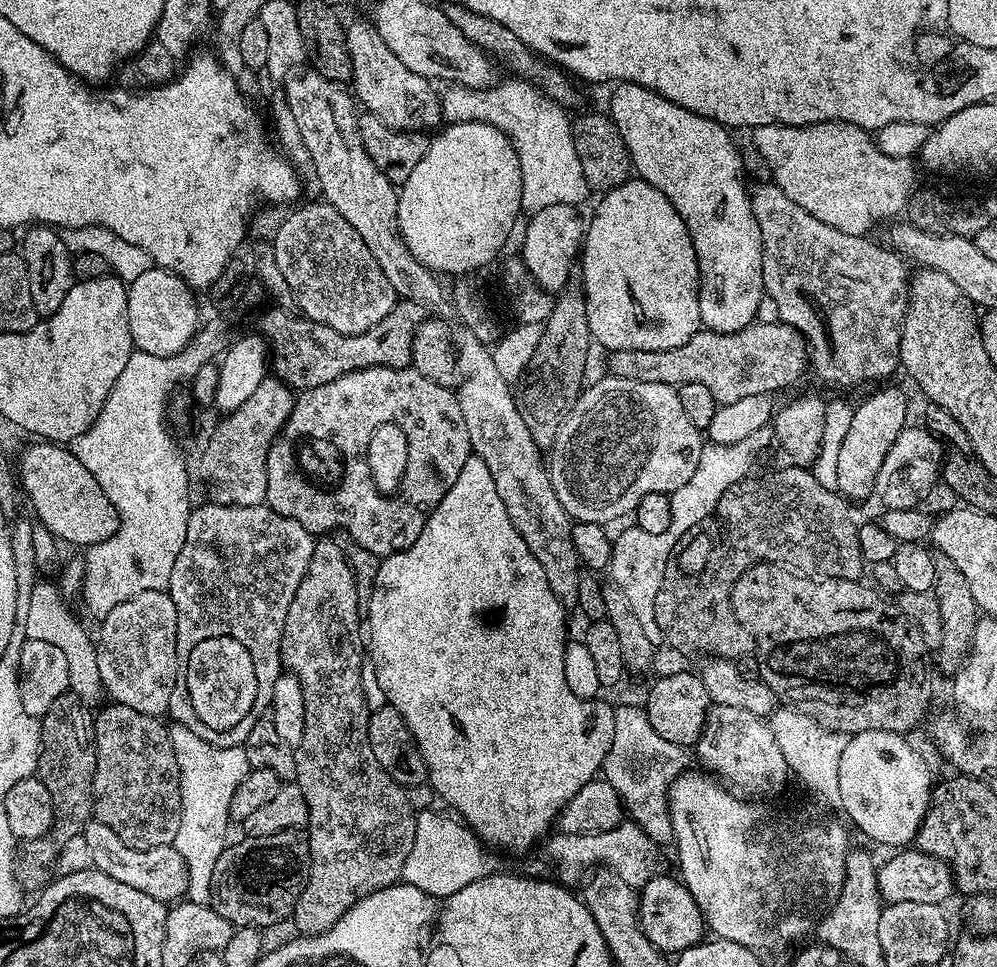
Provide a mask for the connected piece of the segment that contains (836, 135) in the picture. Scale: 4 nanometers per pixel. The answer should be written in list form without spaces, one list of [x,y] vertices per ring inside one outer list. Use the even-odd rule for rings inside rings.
[[[827,120],[805,128],[771,124],[751,129],[752,144],[768,167],[771,183],[806,210],[842,230],[842,234],[868,236],[875,224],[891,221],[905,211],[917,187],[916,168],[909,157],[894,158],[876,148],[873,133],[867,128]]]

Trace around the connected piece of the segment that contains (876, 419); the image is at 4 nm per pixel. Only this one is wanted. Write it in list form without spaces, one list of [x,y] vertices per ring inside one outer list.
[[[884,388],[855,405],[850,430],[839,447],[837,464],[836,491],[845,500],[857,502],[875,493],[878,470],[882,470],[882,462],[886,454],[890,454],[890,446],[894,446],[894,438],[898,438],[908,423],[908,400],[896,388]]]

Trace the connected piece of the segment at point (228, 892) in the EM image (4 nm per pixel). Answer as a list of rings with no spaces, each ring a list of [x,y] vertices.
[[[299,831],[279,832],[266,838],[240,838],[240,841],[229,843],[224,853],[218,858],[214,865],[214,878],[212,884],[213,898],[211,907],[226,922],[230,922],[233,929],[259,928],[267,930],[271,924],[280,924],[287,921],[292,915],[294,906],[302,894],[302,890],[308,881],[310,870],[310,850],[307,839]]]

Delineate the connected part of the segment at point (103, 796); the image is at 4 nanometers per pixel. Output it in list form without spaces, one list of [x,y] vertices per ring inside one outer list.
[[[115,702],[105,703],[94,719],[96,769],[91,815],[110,826],[134,850],[175,845],[178,826],[182,826],[182,790],[169,725],[164,725],[159,716],[142,714]]]

